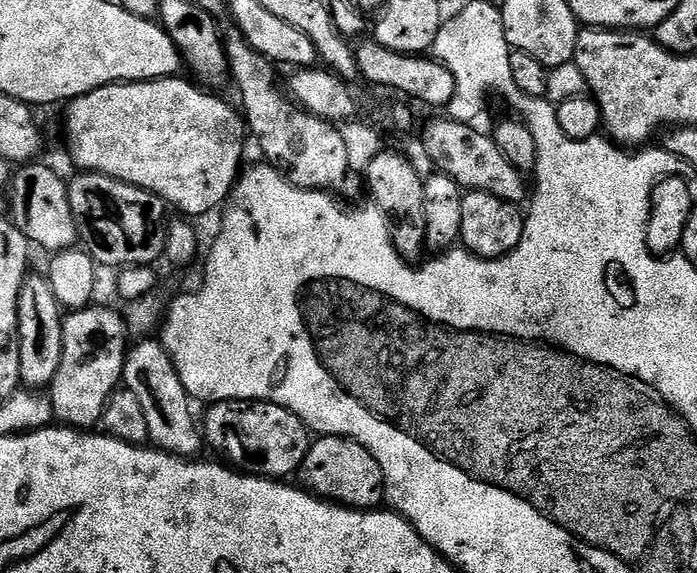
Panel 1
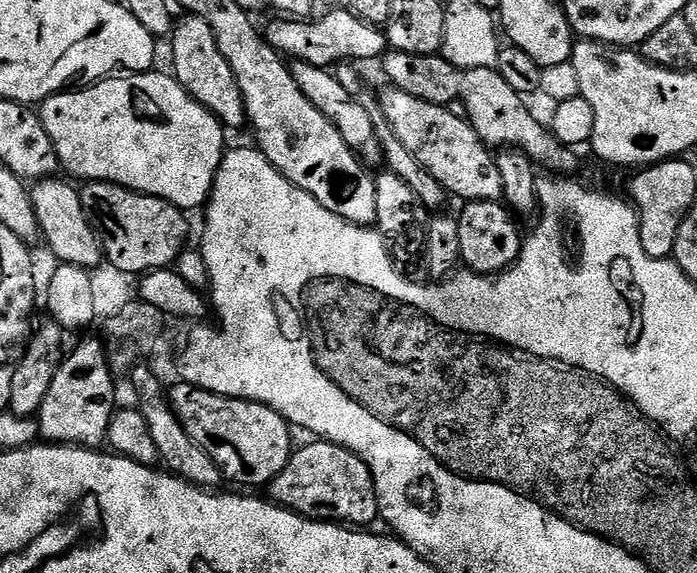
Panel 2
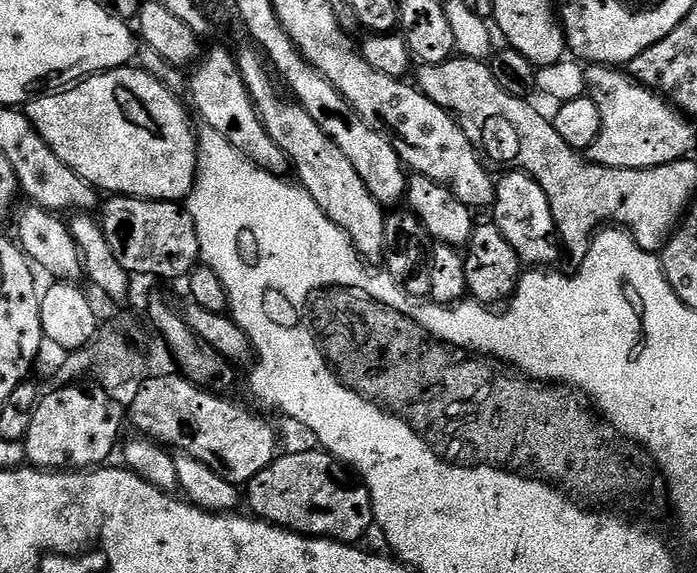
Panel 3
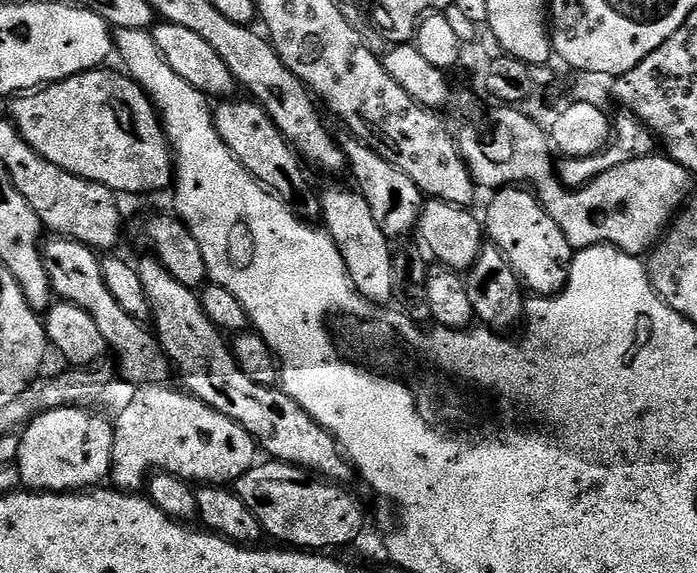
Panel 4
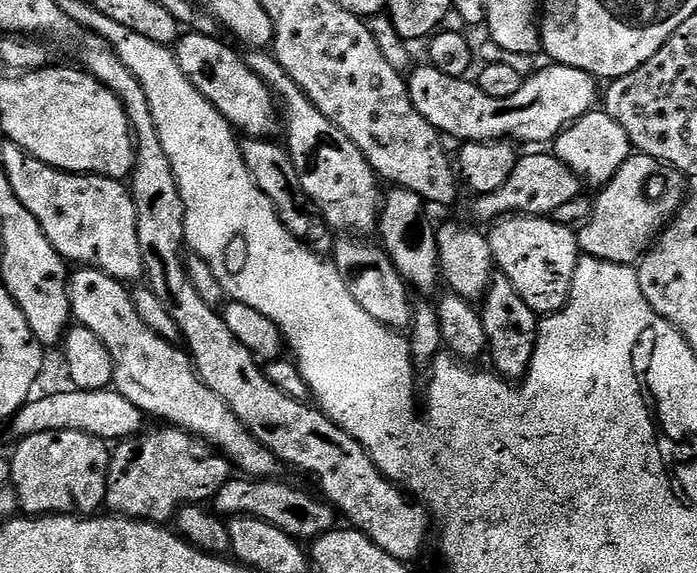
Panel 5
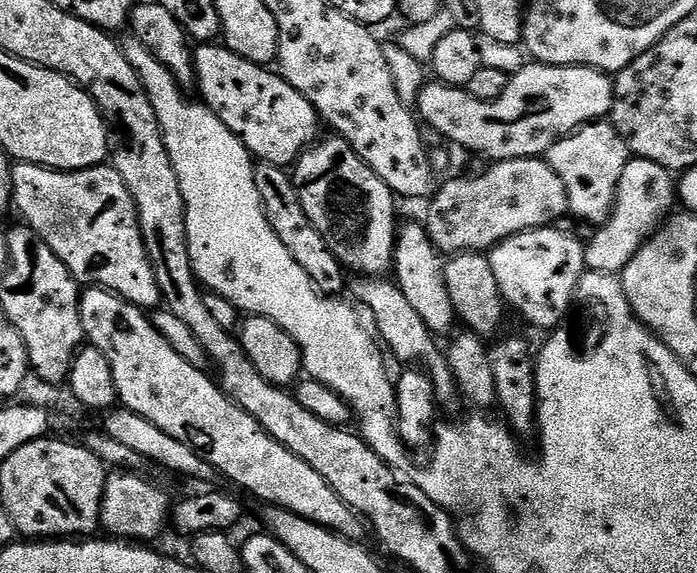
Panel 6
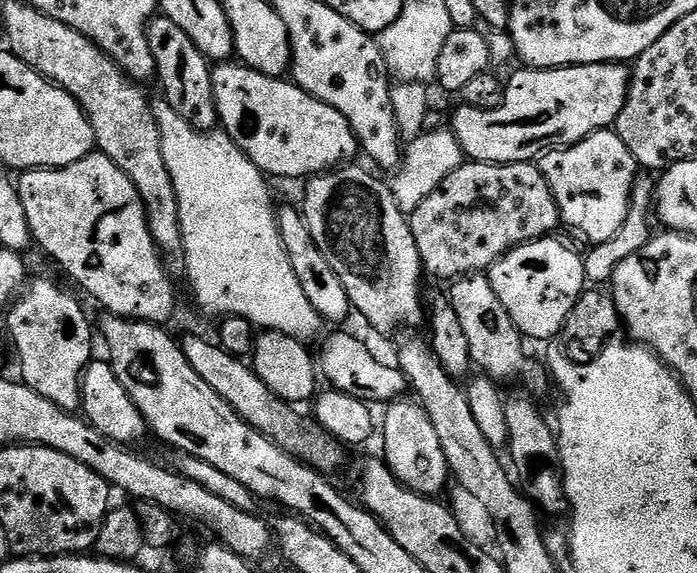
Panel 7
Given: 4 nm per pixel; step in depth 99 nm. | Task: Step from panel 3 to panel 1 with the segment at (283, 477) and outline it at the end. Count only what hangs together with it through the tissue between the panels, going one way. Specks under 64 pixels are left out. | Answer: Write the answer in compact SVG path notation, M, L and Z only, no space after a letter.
M320 436L313 439L308 445L308 453L304 461L300 464L298 478L300 478L298 480L299 487L322 500L343 504L345 508L376 510L385 503L384 475L374 458L374 454L370 454L370 450L366 450L366 446L362 446L356 440L346 440L342 436Z

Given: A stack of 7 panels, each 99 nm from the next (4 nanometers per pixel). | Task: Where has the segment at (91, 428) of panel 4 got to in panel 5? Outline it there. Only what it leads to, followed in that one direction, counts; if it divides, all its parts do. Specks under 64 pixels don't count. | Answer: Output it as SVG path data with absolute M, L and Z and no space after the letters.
M53 430L38 432L23 437L19 441L16 453L11 453L12 478L10 486L16 492L20 503L20 512L34 516L78 516L87 518L99 513L105 507L106 474L110 448L105 441L84 434L78 430Z

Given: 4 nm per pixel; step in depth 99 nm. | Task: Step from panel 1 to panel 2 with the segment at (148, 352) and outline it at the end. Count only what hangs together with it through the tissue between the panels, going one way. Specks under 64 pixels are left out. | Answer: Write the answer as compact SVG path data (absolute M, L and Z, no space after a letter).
M137 366L132 369L130 379L136 387L138 407L142 418L146 418L146 426L150 426L150 435L154 438L154 446L158 446L160 464L174 476L181 476L190 484L199 484L205 490L219 489L222 484L222 477L218 466L214 466L214 458L186 434L186 430L180 424L180 419L176 417L176 411L172 409L169 393L166 391L166 384L159 380L147 366Z

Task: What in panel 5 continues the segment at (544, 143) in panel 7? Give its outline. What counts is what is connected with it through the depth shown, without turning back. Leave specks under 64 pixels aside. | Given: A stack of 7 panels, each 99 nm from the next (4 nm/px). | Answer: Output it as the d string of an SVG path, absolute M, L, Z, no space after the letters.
M552 64L544 68L541 72L536 72L531 77L530 75L525 79L524 85L521 86L514 94L510 94L510 98L489 98L487 94L482 94L482 90L478 90L478 86L471 79L461 78L458 76L451 76L450 74L442 74L442 70L431 66L423 66L424 68L413 67L411 69L412 77L407 77L406 83L408 86L408 97L414 102L414 110L418 110L418 114L422 114L422 118L426 118L426 122L430 122L430 126L434 126L437 132L443 134L445 137L453 136L456 142L475 142L478 140L503 140L507 138L512 142L519 142L524 144L540 144L536 146L544 146L544 143L555 141L556 137L564 131L567 125L573 124L578 118L582 118L586 113L593 111L598 104L598 81L595 76L586 74L582 70L577 68L571 68L570 66L562 66L561 64Z

